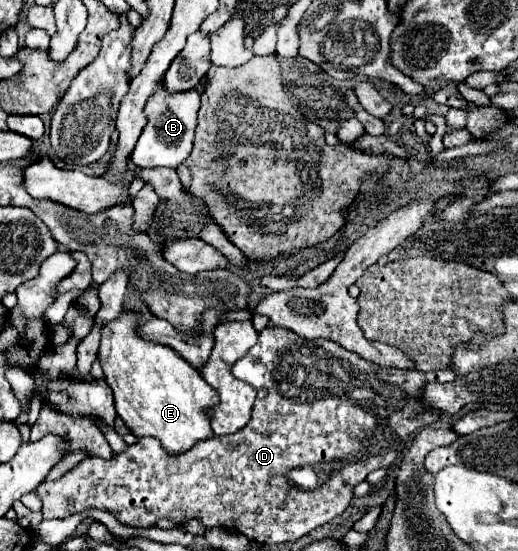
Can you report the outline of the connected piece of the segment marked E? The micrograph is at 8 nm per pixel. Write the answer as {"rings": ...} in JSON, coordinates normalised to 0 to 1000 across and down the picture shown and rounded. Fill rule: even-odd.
{"rings":[[[236,563],[224,581],[197,592],[189,653],[197,661],[205,693],[220,708],[224,748],[243,766],[243,773],[263,791],[305,795],[328,824],[347,824],[347,820],[363,817],[371,806],[378,806],[382,799],[398,799],[413,788],[405,777],[405,762],[394,751],[394,740],[409,740],[425,730],[421,711],[402,693],[394,693],[390,682],[382,679],[382,672],[375,664],[367,664],[336,632],[274,613],[270,599],[266,599],[266,577],[270,577],[266,566]]]}

